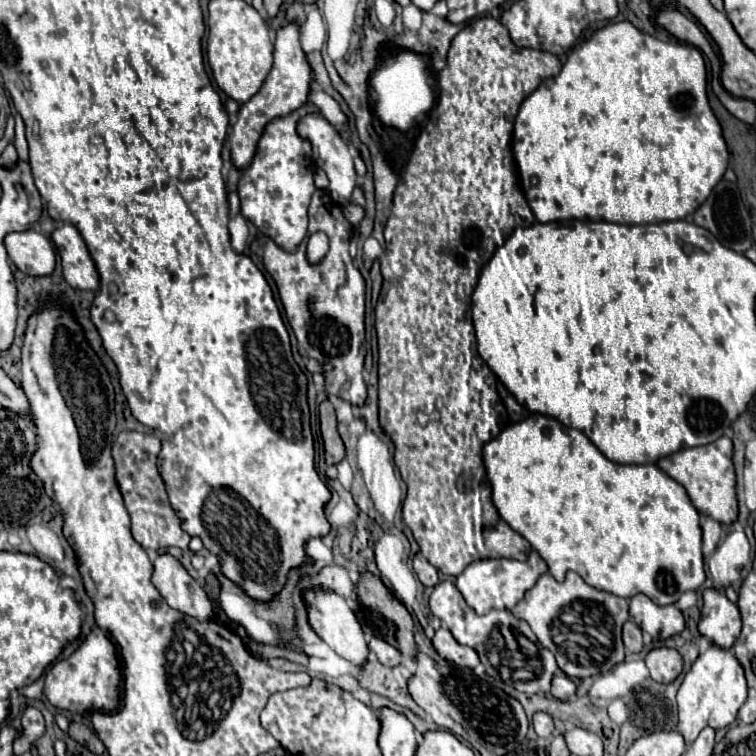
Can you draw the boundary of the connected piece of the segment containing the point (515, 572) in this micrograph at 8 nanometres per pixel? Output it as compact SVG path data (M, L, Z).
M531 552L529 558L525 562L519 560L511 560L511 558L487 558L487 560L477 560L473 564L469 564L459 576L457 576L457 588L463 594L463 598L467 600L467 604L477 612L477 614L485 614L493 608L507 608L511 610L521 596L539 580L541 574L545 574L547 562L539 556L539 552Z

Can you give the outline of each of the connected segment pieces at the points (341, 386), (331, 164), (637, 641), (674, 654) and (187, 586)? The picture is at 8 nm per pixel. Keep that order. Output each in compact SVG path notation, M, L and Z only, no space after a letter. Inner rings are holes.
M317 190L309 204L309 230L307 236L325 232L329 238L329 252L319 264L307 260L307 242L301 242L295 252L283 250L269 236L257 236L251 250L263 258L265 270L277 284L285 316L297 336L299 354L317 358L333 364L333 370L325 374L327 394L335 394L351 404L361 406L367 398L363 382L363 360L365 360L365 280L355 268L349 254L349 244L357 232L343 214L341 208L327 196L325 190ZM337 208L335 216L333 210Z
M313 114L313 116L305 116L299 126L297 126L299 134L303 138L307 138L313 146L313 160L319 168L323 168L327 172L327 178L329 178L329 196L345 206L351 202L351 196L353 196L353 190L357 186L357 174L355 174L355 168L353 168L353 158L349 156L349 150L347 150L347 144L343 142L343 138L339 136L339 132L319 114Z
M627 620L623 626L623 642L629 652L641 652L643 648L643 630L633 620Z
M655 648L645 656L645 664L649 668L649 674L653 680L669 684L673 682L681 670L683 670L683 660L681 654L675 648Z
M169 554L157 556L153 572L153 584L161 592L161 596L167 600L167 604L173 610L183 612L185 616L191 616L199 622L207 622L211 616L211 600L207 598L207 592L201 584L197 584L187 570Z

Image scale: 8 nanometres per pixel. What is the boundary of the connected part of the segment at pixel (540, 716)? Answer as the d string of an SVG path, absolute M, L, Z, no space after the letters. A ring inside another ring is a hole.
M535 712L533 714L533 726L539 738L547 738L553 732L553 718L547 712Z

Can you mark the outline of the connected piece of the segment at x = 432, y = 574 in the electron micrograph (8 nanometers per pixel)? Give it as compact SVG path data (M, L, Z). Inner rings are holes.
M417 554L413 558L413 568L415 568L415 572L417 572L417 576L419 576L419 580L421 580L423 586L435 586L435 584L439 584L439 572L437 572L437 568L433 564L429 564L421 554Z

